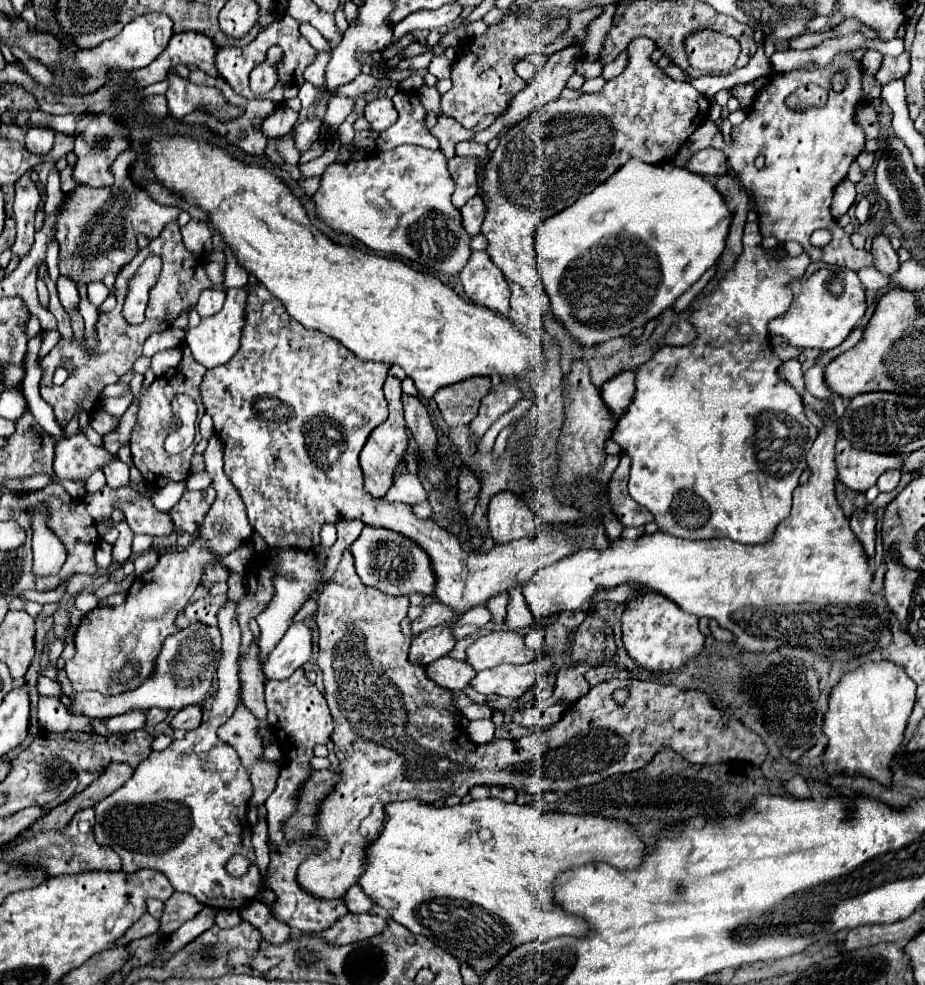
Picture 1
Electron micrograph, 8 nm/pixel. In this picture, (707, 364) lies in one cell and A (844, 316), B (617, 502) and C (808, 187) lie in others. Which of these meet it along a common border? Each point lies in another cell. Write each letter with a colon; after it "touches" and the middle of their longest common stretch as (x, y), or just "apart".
A: touches (782, 314)
B: touches (628, 490)
C: touches (759, 229)

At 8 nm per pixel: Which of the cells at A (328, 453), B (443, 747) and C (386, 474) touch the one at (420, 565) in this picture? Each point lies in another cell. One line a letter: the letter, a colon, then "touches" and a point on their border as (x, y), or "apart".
A: touches (416, 543)
B: touches (369, 585)
C: apart

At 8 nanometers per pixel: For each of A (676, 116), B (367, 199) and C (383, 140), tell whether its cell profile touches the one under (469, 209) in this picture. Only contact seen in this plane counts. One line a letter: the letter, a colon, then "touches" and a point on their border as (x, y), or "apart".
A: touches (483, 217)
B: touches (463, 224)
C: apart

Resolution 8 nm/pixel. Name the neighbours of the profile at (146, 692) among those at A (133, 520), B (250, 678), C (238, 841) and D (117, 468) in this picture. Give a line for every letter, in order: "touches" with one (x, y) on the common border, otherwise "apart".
A: apart
B: apart
C: touches (220, 649)
D: apart

